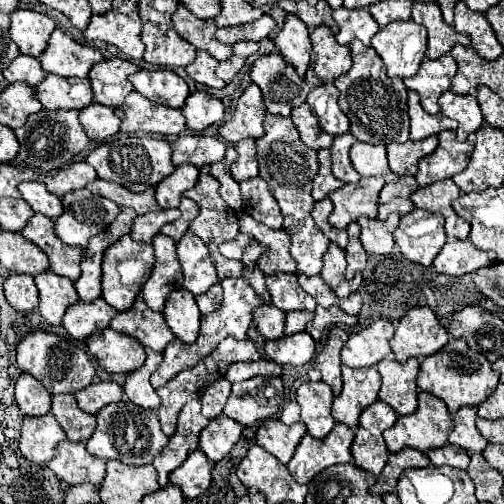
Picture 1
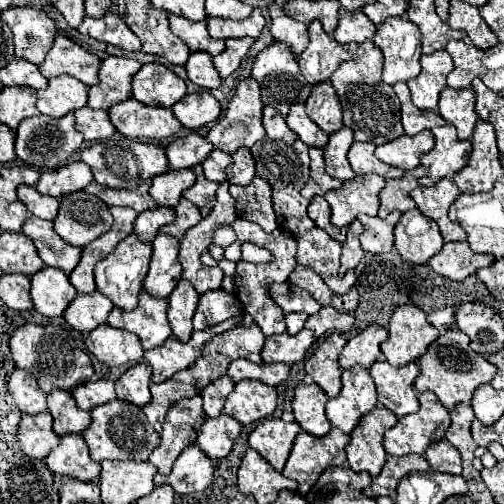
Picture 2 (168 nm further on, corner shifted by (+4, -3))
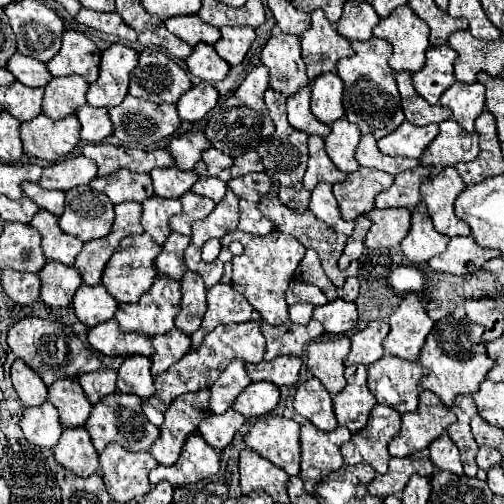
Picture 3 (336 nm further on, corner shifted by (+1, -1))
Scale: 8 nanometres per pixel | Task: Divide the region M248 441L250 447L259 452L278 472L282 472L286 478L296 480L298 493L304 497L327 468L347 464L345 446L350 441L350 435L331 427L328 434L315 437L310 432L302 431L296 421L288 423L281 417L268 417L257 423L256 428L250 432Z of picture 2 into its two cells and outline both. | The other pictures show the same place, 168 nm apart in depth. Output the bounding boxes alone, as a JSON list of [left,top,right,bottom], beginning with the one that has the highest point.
[[249,417,300,472],[283,427,350,497]]

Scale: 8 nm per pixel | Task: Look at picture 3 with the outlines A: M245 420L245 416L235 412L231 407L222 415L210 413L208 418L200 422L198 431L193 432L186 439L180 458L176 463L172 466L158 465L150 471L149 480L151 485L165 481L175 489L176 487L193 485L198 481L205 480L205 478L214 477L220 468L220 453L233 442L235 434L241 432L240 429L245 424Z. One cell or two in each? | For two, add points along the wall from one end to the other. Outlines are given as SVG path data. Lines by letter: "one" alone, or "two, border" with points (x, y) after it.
A: two, border (198, 431), (208, 443), (219, 453)

